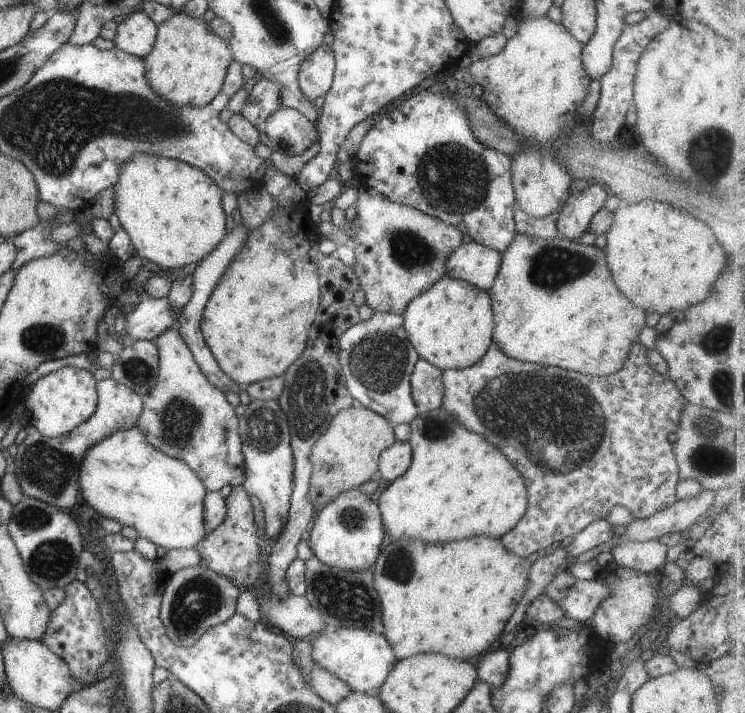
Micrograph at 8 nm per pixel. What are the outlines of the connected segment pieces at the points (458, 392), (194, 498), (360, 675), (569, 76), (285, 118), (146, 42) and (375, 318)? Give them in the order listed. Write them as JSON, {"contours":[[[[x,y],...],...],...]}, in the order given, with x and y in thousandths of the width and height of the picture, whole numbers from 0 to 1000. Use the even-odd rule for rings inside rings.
{"contours":[[[[856,478],[850,480],[836,515],[832,515],[834,519],[828,519],[820,527],[791,530],[791,527],[780,527],[780,525],[772,525],[772,522],[758,522],[758,519],[750,519],[750,516],[740,513],[721,513],[721,511],[686,505],[678,496],[672,496],[672,491],[660,481],[654,494],[651,494],[651,498],[634,513],[621,518],[599,518],[592,520],[595,539],[592,575],[605,581],[605,586],[611,586],[611,592],[621,597],[621,602],[638,606],[638,609],[654,614],[654,620],[659,620],[662,626],[667,626],[683,645],[689,645],[691,656],[697,656],[697,665],[702,665],[702,670],[707,675],[707,711],[705,719],[701,727],[697,727],[694,736],[689,738],[686,743],[670,756],[672,766],[681,774],[686,774],[686,777],[691,777],[697,783],[707,781],[713,776],[742,763],[742,760],[752,762],[758,753],[776,749],[783,741],[787,741],[797,731],[812,728],[815,721],[817,721],[817,715],[827,708],[840,711],[850,721],[851,727],[868,727],[868,724],[891,715],[895,710],[907,704],[907,680],[911,668],[909,666],[909,651],[906,649],[903,634],[901,634],[901,623],[895,620],[895,606],[909,603],[914,575],[917,575],[922,565],[914,557],[914,553],[911,553],[911,547],[906,544],[906,539],[898,533],[893,523],[879,523],[871,515],[867,498],[868,489]],[[748,583],[753,583],[753,592],[745,589]]],[[[181,597],[172,603],[152,606],[149,612],[133,617],[119,626],[111,651],[106,656],[106,691],[114,701],[114,708],[136,727],[150,728],[162,739],[176,739],[184,745],[187,753],[203,759],[209,766],[223,771],[248,771],[259,769],[270,760],[270,755],[279,752],[275,743],[274,697],[277,689],[262,662],[246,648],[205,631],[195,616],[192,606]]],[[[493,881],[438,882],[426,892],[416,895],[416,906],[417,914],[415,914],[415,920],[421,933],[428,934],[434,940],[439,940],[442,945],[447,945],[447,948],[455,951],[458,957],[463,957],[471,965],[471,969],[501,978],[507,978],[511,959],[514,959],[519,945],[533,927],[525,913],[525,906],[519,903],[515,892],[505,889],[501,884],[494,884]]],[[[734,22],[705,25],[697,32],[694,45],[679,56],[675,70],[663,79],[643,81],[630,90],[628,98],[636,115],[648,126],[646,139],[662,154],[662,160],[677,174],[686,177],[689,185],[702,194],[703,206],[694,210],[686,222],[686,261],[691,275],[691,289],[697,289],[707,303],[729,306],[750,296],[766,272],[764,241],[753,233],[753,227],[740,213],[740,199],[748,191],[758,191],[773,177],[774,151],[785,135],[792,112],[780,90],[781,63],[756,39],[745,34]]],[[[373,150],[354,173],[352,185],[361,195],[361,209],[374,217],[401,217],[427,198],[424,180],[399,154]]],[[[176,17],[157,28],[152,63],[157,70],[192,81],[204,70],[209,35],[191,17]]],[[[503,435],[495,447],[477,452],[456,470],[451,491],[474,565],[514,583],[526,597],[549,593],[560,582],[550,553],[550,526],[562,499],[546,478],[540,454],[538,442]]]]}

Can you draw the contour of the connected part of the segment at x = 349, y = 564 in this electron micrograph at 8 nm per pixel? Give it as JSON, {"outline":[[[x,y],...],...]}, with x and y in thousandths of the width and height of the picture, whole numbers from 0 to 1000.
{"outline":[[[479,683],[450,696],[444,704],[428,712],[424,722],[417,732],[415,770],[428,788],[440,794],[477,802],[493,799],[519,760],[506,710]]]}

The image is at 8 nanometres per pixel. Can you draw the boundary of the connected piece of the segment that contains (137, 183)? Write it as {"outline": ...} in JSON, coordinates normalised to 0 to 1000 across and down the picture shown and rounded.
{"outline":[[[179,216],[170,227],[165,227],[165,233],[160,233],[160,252],[154,255],[154,295],[153,300],[160,307],[161,318],[170,327],[176,338],[176,345],[179,352],[184,356],[183,359],[196,363],[201,367],[208,369],[213,373],[220,381],[231,377],[240,377],[254,370],[262,370],[268,367],[283,351],[289,349],[289,345],[294,342],[297,334],[302,330],[302,306],[303,300],[301,299],[298,289],[298,268],[294,265],[294,261],[289,259],[289,255],[283,254],[283,250],[278,248],[278,244],[274,244],[267,238],[267,236],[255,233],[254,230],[242,227],[235,223],[224,222],[211,222],[208,219],[200,219],[200,216]]]}

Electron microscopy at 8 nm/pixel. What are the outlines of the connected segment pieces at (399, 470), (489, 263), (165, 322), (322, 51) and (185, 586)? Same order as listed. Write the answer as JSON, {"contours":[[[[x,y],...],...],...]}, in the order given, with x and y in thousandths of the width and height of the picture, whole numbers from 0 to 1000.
{"contours":[[[[532,619],[526,626],[513,633],[507,644],[509,669],[519,676],[528,676],[550,654],[553,630],[548,619]]],[[[621,339],[600,359],[597,380],[600,388],[655,410],[668,384],[671,360],[672,355],[640,339]]],[[[224,418],[192,419],[168,443],[165,473],[176,478],[207,478],[223,461],[235,457],[235,440],[224,426]]],[[[432,60],[401,90],[399,116],[407,137],[420,144],[424,137],[436,133],[444,122],[447,101],[447,73]]],[[[266,791],[231,804],[216,830],[213,870],[221,881],[224,895],[238,906],[254,906],[281,878],[302,872],[317,860],[323,825],[315,822],[305,808],[297,808],[279,799],[272,791]]]]}

